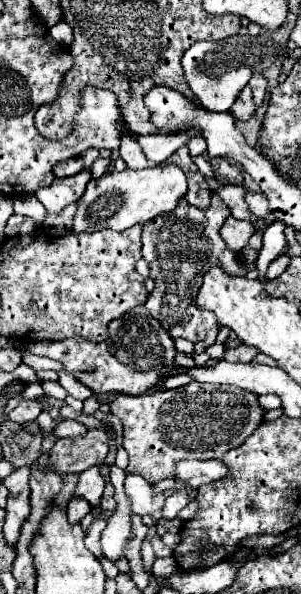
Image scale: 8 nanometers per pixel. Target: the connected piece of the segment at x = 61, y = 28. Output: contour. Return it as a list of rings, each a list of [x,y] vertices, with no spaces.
[[[61,20],[61,24],[57,24],[57,26],[53,26],[53,30],[49,30],[51,32],[51,36],[57,40],[57,42],[61,42],[61,44],[71,44],[73,42],[73,32],[71,32],[73,28],[65,22],[65,20]]]

